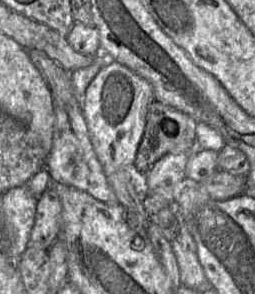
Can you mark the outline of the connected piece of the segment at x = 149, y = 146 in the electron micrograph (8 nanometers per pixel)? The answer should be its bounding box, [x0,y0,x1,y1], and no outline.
[135,101,197,174]

